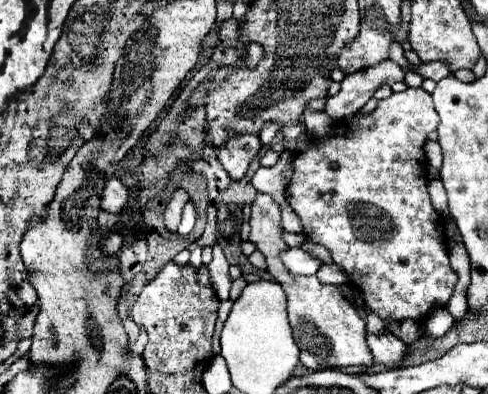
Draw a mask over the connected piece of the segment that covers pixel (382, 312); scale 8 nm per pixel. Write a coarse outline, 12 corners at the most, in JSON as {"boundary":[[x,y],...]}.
{"boundary":[[421,87],[297,153],[287,201],[383,321],[457,283]]}

